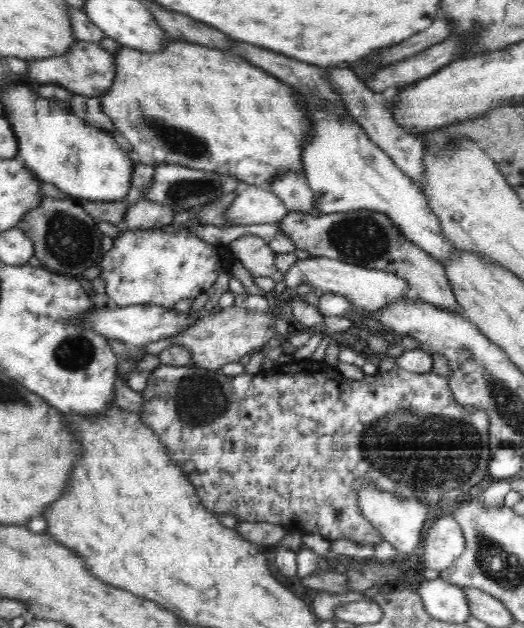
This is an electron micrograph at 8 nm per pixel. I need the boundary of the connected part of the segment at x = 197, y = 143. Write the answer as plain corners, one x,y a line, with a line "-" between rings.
170,39
163,51
146,53
122,46
112,55
115,59
115,78
110,89
104,92
105,96
98,99
100,100
101,110
112,119
120,140
130,145
136,162
151,164
154,167
161,164
180,164
190,169
231,175
246,185
253,186
269,184
277,173
283,171
299,171
304,174
300,150
304,140
308,137
310,116
306,112
304,102
296,97
298,94
294,92
293,87
289,88
287,84
283,84
277,78
269,76
265,70
261,70
257,66
251,66
249,62
245,62
239,56
233,56
233,54
227,54
227,52
221,52
221,50
211,50
211,48
205,48
205,46
199,46
199,44
187,44
187,42
175,39

